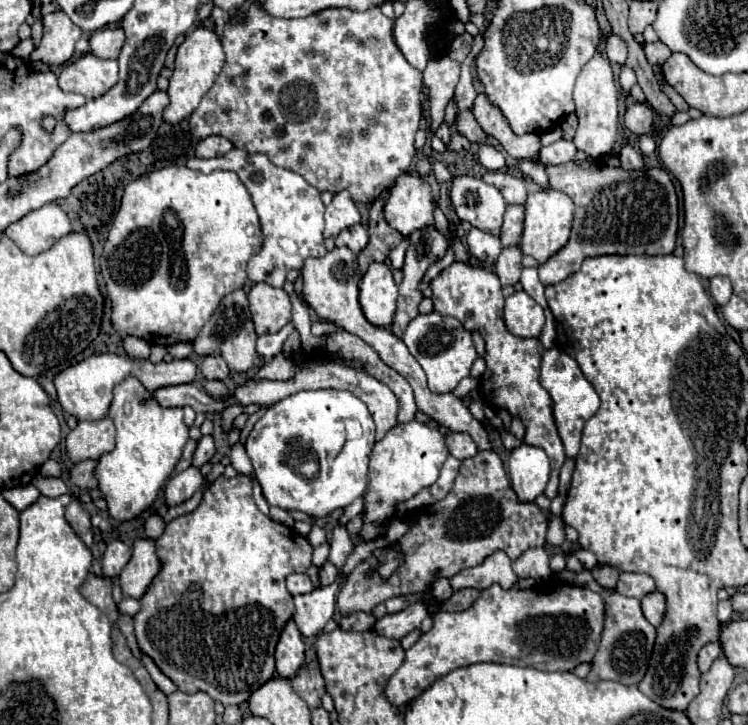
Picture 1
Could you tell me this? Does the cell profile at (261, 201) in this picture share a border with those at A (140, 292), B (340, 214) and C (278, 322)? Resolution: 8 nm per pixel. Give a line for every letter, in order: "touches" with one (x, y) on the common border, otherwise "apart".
A: touches (252, 203)
B: touches (324, 222)
C: touches (267, 284)

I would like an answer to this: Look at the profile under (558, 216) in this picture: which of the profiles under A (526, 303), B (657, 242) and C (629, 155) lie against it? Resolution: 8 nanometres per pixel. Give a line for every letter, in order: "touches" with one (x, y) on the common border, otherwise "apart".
A: apart
B: touches (571, 223)
C: apart

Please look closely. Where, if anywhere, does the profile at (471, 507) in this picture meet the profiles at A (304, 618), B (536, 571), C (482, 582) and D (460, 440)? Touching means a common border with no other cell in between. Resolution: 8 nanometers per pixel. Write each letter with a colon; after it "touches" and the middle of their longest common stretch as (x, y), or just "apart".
A: touches (336, 597)
B: touches (526, 550)
C: touches (484, 560)
D: touches (471, 456)

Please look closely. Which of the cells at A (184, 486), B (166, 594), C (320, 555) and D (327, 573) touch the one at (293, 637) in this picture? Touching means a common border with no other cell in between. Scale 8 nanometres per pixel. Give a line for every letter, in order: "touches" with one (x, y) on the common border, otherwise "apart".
A: apart
B: touches (277, 643)
C: apart
D: apart

